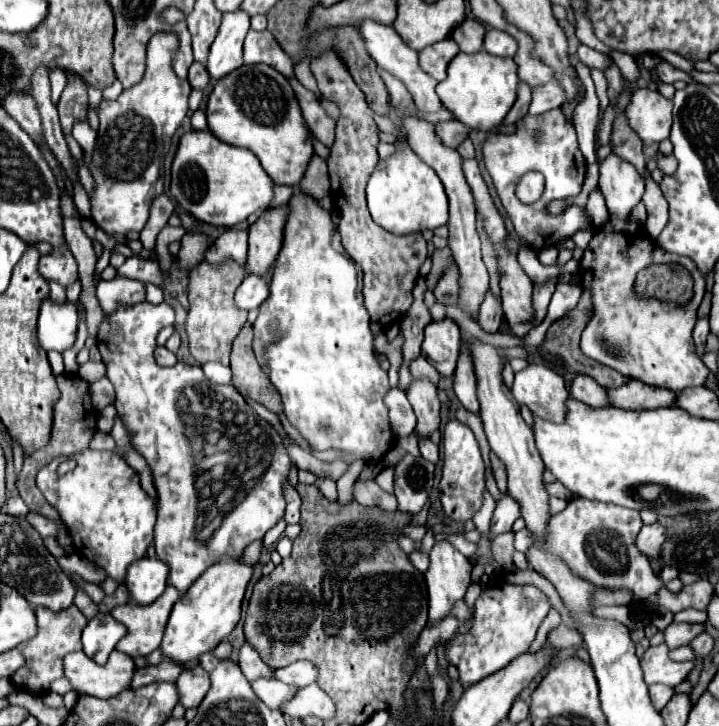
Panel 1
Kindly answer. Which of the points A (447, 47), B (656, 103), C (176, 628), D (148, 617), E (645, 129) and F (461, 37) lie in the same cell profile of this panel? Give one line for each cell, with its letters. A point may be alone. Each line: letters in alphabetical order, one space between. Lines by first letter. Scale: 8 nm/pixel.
A
B E
C
D
F

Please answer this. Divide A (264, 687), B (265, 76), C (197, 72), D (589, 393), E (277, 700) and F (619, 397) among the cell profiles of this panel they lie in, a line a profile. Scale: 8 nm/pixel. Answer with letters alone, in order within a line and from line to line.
A E
B
C
D
F

